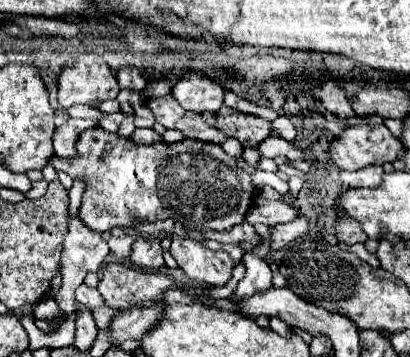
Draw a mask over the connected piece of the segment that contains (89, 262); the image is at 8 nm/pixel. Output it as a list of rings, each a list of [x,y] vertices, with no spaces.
[[[68,214],[68,230],[64,236],[64,250],[62,250],[62,266],[60,266],[60,274],[62,274],[62,286],[58,290],[58,294],[54,296],[54,302],[58,304],[62,318],[50,318],[50,330],[48,332],[56,332],[64,320],[76,310],[76,300],[74,300],[74,290],[84,282],[84,276],[88,272],[98,272],[104,262],[108,260],[108,244],[106,238],[102,236],[102,232],[94,232],[90,228],[86,228],[86,224],[80,220],[78,214]]]

